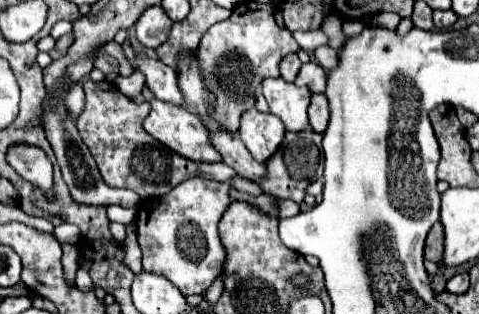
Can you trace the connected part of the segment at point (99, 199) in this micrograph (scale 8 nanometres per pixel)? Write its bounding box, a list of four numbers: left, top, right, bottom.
[44,103,140,207]

